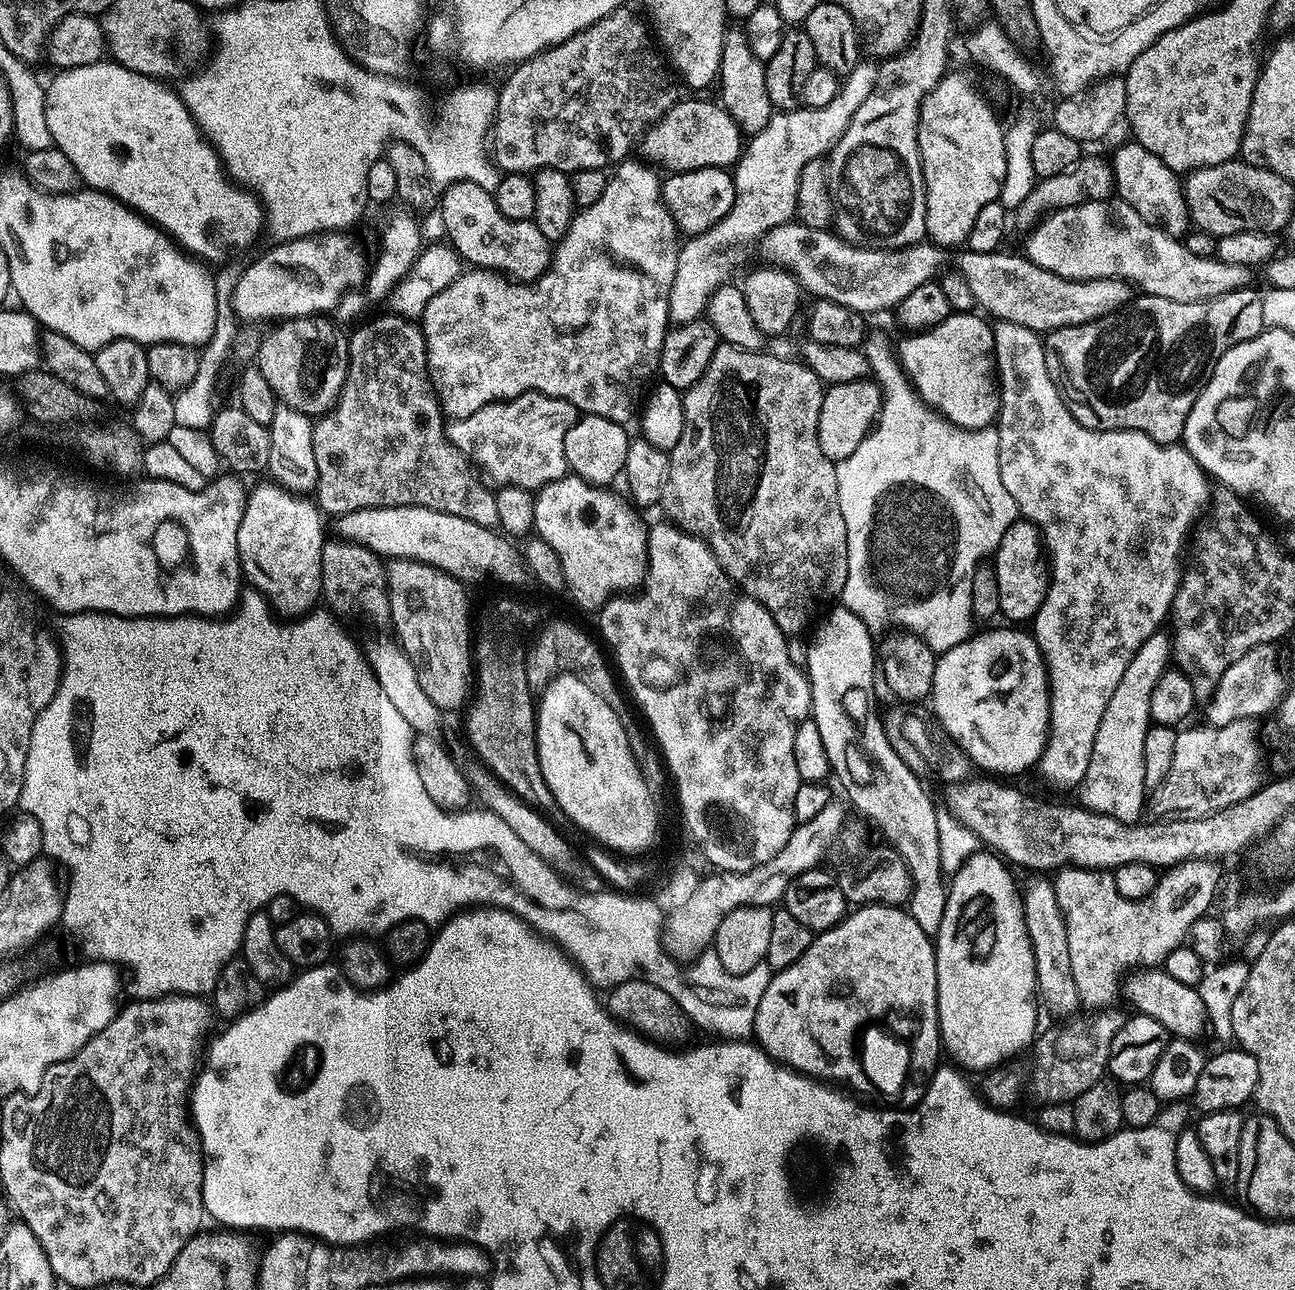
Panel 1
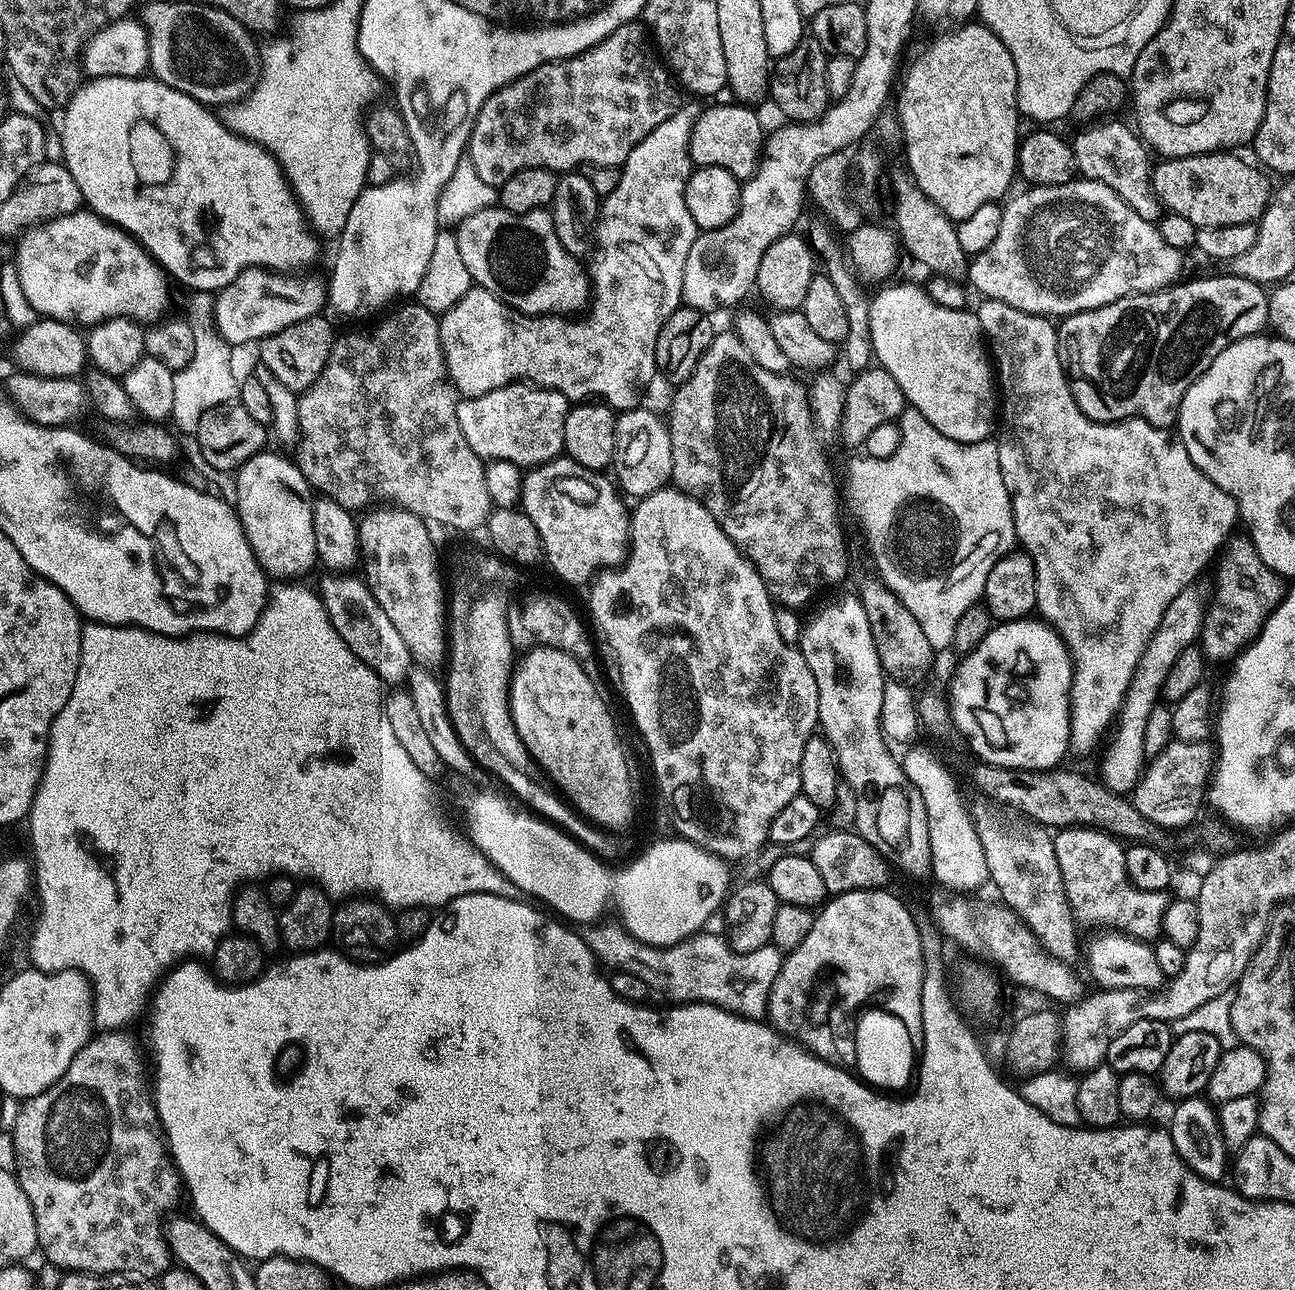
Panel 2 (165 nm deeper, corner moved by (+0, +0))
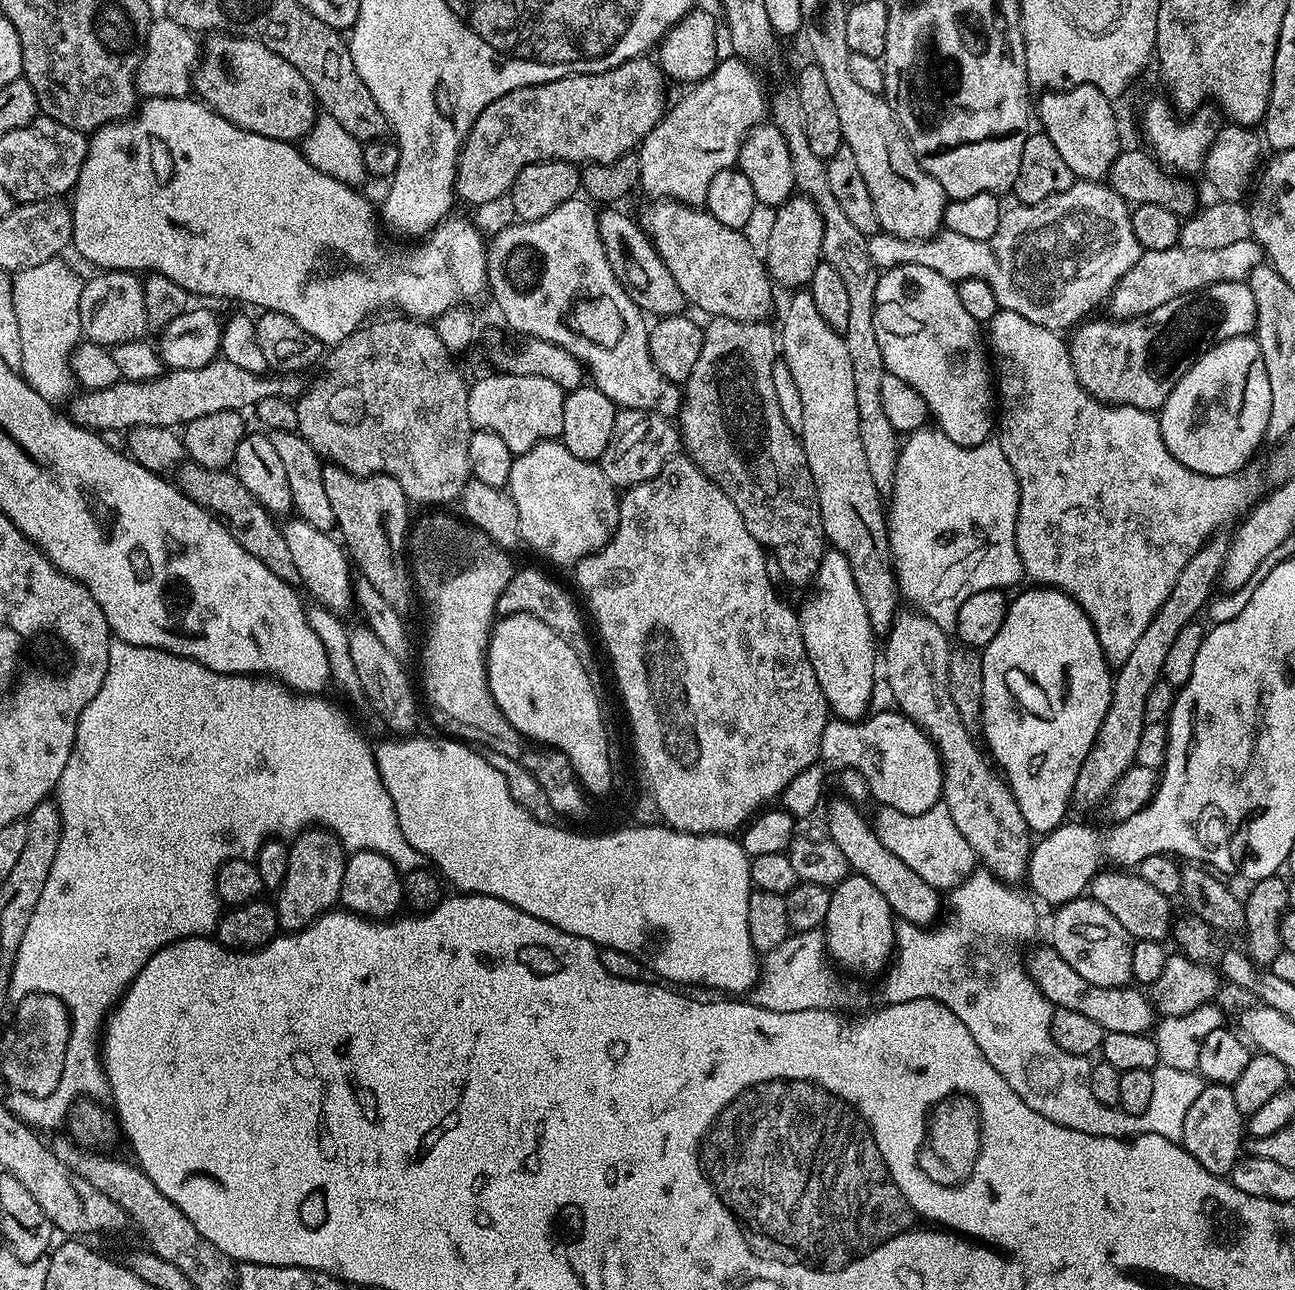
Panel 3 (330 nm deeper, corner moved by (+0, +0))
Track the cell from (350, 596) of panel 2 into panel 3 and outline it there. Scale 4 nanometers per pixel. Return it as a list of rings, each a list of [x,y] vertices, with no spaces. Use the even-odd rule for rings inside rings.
[[[301,518],[283,521],[282,535],[286,542],[287,559],[292,559],[292,568],[298,579],[304,583],[303,591],[313,596],[319,607],[330,612],[345,614],[354,608],[354,574],[350,557],[335,535],[318,530]]]

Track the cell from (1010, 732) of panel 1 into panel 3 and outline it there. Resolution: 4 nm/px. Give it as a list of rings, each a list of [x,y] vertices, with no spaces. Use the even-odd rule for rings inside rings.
[[[1028,586],[1025,592],[1020,592],[1011,597],[1008,605],[1008,613],[1002,622],[1002,630],[994,634],[990,643],[982,649],[982,714],[980,723],[982,725],[982,738],[988,742],[991,757],[998,765],[999,771],[1003,773],[1008,781],[1008,787],[1016,795],[1018,806],[1022,810],[1022,818],[1026,818],[1028,830],[1033,834],[1047,834],[1059,828],[1065,823],[1068,812],[1068,803],[1073,803],[1074,782],[1078,778],[1078,770],[1082,770],[1082,762],[1086,762],[1086,754],[1094,746],[1098,738],[1098,730],[1102,726],[1102,718],[1106,718],[1106,710],[1110,710],[1110,698],[1112,697],[1112,682],[1114,679],[1113,669],[1104,656],[1102,646],[1098,642],[1098,634],[1094,634],[1094,626],[1090,618],[1065,592],[1057,588],[1045,588],[1043,586]]]

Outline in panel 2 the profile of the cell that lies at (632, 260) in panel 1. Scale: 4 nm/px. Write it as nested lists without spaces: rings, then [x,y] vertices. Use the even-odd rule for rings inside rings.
[[[681,103],[677,107],[676,112],[670,114],[670,118],[666,118],[666,122],[662,122],[662,126],[650,130],[650,134],[646,134],[646,138],[642,138],[642,142],[638,142],[638,146],[634,146],[634,150],[630,150],[630,154],[624,159],[624,163],[620,168],[618,186],[614,186],[614,190],[610,190],[610,194],[603,197],[600,206],[600,219],[594,229],[594,244],[597,249],[600,247],[600,253],[597,254],[592,268],[590,264],[590,313],[592,312],[592,314],[589,316],[588,321],[580,320],[584,318],[524,316],[521,312],[516,312],[514,309],[505,306],[498,298],[494,298],[494,294],[490,294],[490,290],[475,286],[449,312],[445,312],[439,317],[440,341],[442,342],[444,357],[446,358],[446,370],[448,371],[448,376],[452,379],[452,384],[461,397],[467,398],[490,394],[490,390],[505,388],[508,384],[527,382],[541,388],[552,388],[555,392],[562,393],[569,402],[584,402],[589,398],[596,402],[603,402],[617,413],[628,412],[631,408],[641,407],[643,400],[640,399],[643,398],[644,391],[648,388],[648,383],[654,378],[657,379],[658,376],[656,370],[658,334],[662,330],[666,318],[670,318],[670,314],[674,314],[674,310],[681,307],[682,274],[686,270],[686,254],[690,254],[690,246],[694,246],[698,235],[696,223],[694,218],[690,218],[690,209],[686,207],[684,195],[686,194],[686,182],[692,177],[694,171],[692,156],[688,152],[688,147],[690,146],[692,131],[696,126],[697,120],[700,119],[701,113],[701,106]]]

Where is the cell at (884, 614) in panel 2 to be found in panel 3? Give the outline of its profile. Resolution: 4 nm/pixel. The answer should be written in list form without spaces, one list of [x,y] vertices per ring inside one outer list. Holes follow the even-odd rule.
[[[796,290],[789,296],[792,297],[789,298],[788,309],[784,312],[784,325],[778,328],[778,348],[782,353],[782,363],[790,370],[790,378],[794,378],[798,394],[802,398],[802,426],[798,429],[798,435],[804,445],[810,474],[814,478],[824,538],[835,551],[846,554],[846,562],[850,562],[850,574],[854,574],[854,586],[858,586],[862,606],[866,606],[866,618],[870,618],[872,635],[883,638],[896,621],[902,597],[896,583],[892,548],[888,544],[886,504],[882,493],[876,488],[874,478],[870,478],[870,466],[866,466],[866,450],[862,450],[862,434],[858,434],[858,402],[854,395],[854,370],[850,366],[850,350],[846,350],[843,335],[835,332],[822,319],[822,314],[818,306],[814,306],[814,298],[808,291]]]

